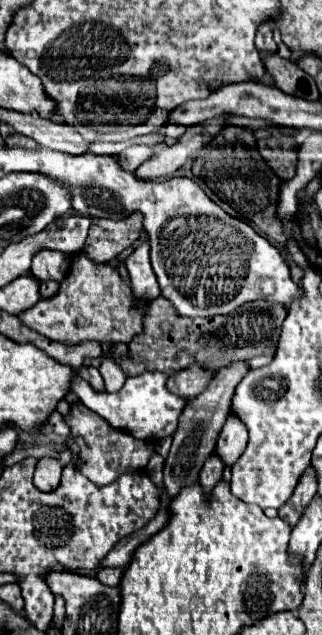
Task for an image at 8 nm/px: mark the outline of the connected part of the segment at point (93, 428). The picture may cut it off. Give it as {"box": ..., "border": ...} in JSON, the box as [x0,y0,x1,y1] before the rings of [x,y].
{"box":[65,403,155,485],"border":[[[77,403],[77,405],[71,407],[71,415],[65,417],[65,421],[71,425],[71,429],[73,429],[73,441],[81,449],[81,459],[83,459],[81,473],[85,473],[93,483],[107,485],[107,483],[115,481],[123,473],[143,471],[147,467],[151,455],[155,453],[153,443],[149,443],[149,441],[137,441],[137,439],[129,437],[127,433],[113,429],[107,421],[103,421],[97,413],[89,411],[81,403]]]}

